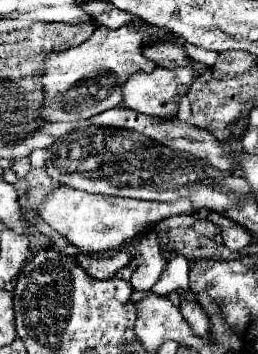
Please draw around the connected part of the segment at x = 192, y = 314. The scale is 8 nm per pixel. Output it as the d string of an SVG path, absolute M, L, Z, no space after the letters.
M183 299L181 305L179 305L183 317L189 321L191 329L195 333L199 333L201 337L209 337L209 317L205 315L203 307L197 303L197 301L187 301Z

